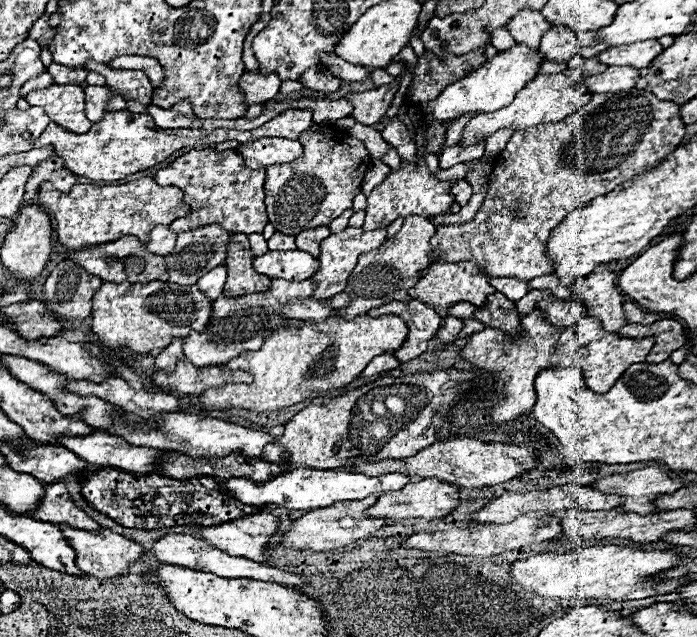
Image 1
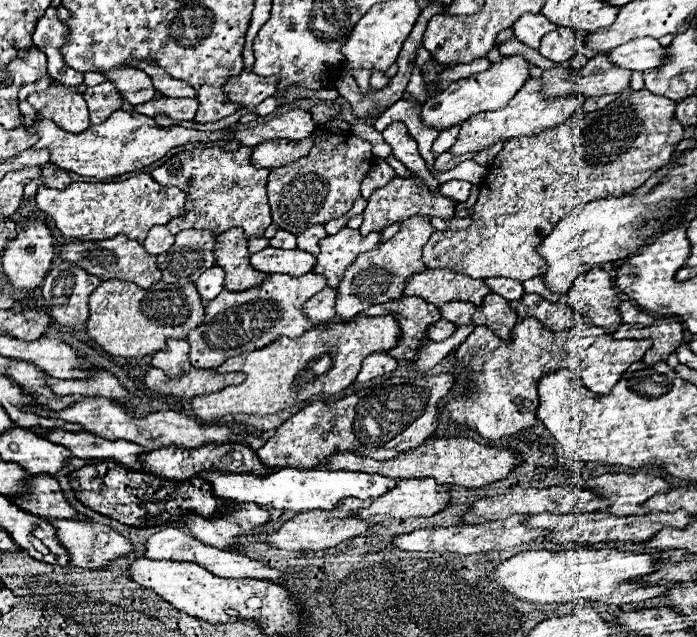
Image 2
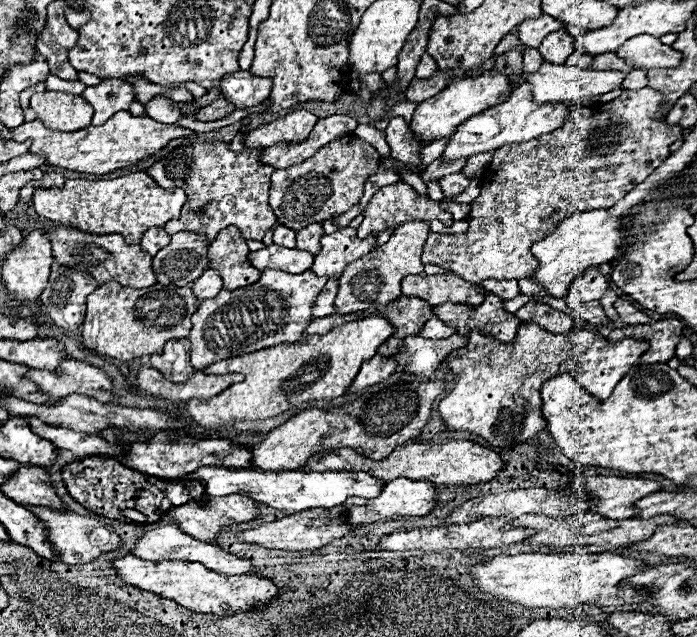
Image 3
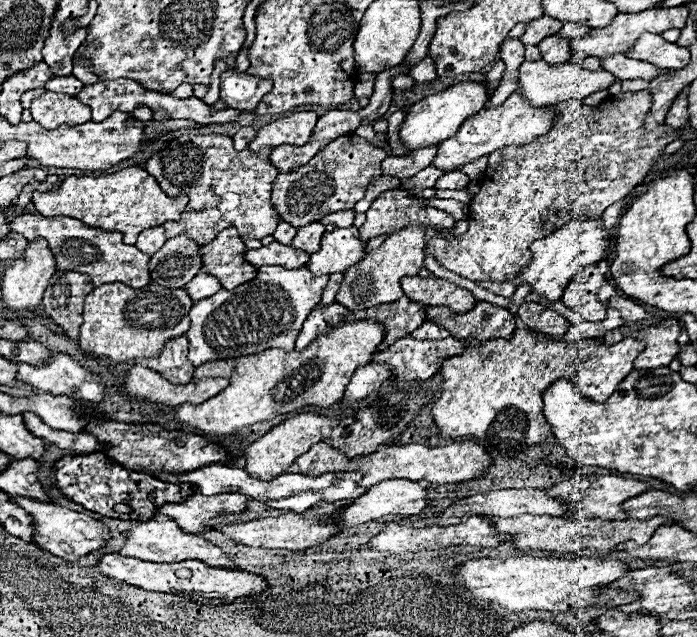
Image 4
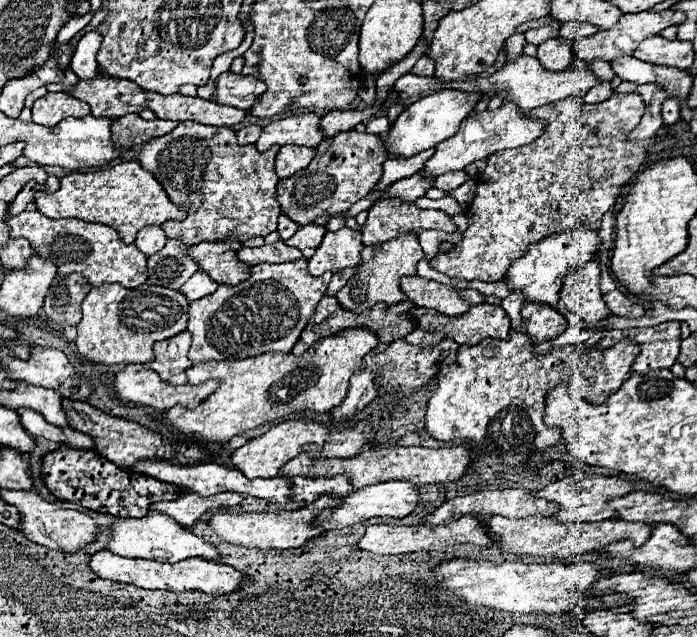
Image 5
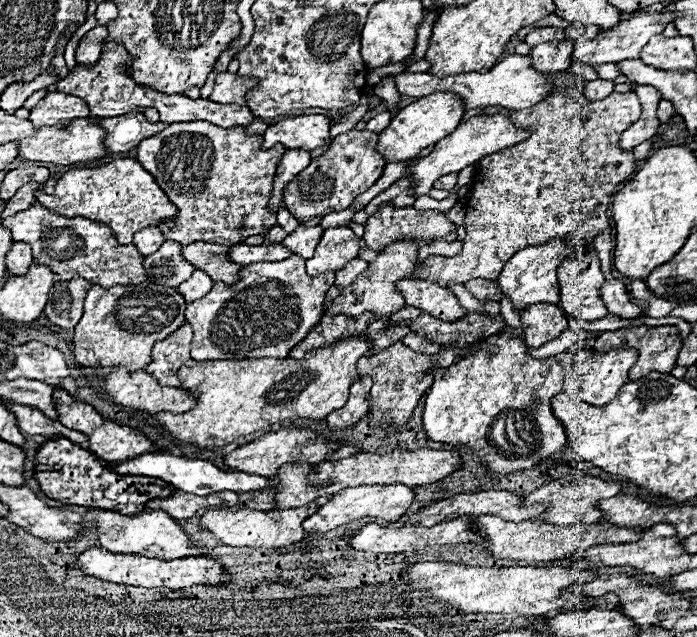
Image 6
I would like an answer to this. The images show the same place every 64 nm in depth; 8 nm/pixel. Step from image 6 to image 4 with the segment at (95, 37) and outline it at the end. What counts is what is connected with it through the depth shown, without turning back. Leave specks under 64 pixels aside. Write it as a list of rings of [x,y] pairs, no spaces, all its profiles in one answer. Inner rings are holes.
[[[74,64],[74,72],[72,72],[80,82],[84,82],[84,84],[96,84],[98,82],[98,76],[94,76],[88,68],[84,68],[84,66],[76,66]]]

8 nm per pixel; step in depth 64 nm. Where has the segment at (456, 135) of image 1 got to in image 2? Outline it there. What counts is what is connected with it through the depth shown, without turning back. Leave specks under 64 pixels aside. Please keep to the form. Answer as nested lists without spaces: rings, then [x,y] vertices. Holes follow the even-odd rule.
[[[458,122],[456,126],[450,126],[448,130],[444,130],[444,132],[442,132],[442,134],[440,134],[440,136],[434,140],[434,144],[432,144],[432,152],[434,152],[436,156],[452,148],[452,144],[456,142],[456,136],[458,136],[460,126],[462,126],[462,122]]]

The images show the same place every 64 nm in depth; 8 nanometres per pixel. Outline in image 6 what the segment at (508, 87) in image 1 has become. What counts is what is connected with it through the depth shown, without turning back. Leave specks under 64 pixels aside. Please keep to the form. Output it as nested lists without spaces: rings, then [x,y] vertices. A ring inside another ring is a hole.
[[[436,92],[426,98],[420,98],[418,102],[402,108],[392,118],[390,126],[380,134],[378,150],[382,152],[382,156],[386,156],[388,162],[416,158],[420,150],[424,150],[426,146],[434,146],[444,136],[450,136],[458,128],[464,112],[466,112],[464,100],[454,92]]]

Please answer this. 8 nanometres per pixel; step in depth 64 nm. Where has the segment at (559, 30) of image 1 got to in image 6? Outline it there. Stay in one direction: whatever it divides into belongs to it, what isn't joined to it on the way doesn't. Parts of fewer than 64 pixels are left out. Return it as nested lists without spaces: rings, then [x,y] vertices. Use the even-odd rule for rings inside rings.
[[[572,40],[538,44],[530,52],[530,58],[534,62],[532,66],[534,66],[534,70],[544,72],[544,74],[564,72],[572,66],[572,50],[574,50]]]

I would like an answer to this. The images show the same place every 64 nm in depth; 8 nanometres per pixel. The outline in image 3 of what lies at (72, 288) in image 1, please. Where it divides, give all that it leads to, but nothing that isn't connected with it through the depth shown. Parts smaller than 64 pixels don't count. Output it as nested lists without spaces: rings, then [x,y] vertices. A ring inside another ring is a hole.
[[[56,266],[50,272],[46,290],[40,300],[48,310],[48,316],[66,330],[74,330],[84,324],[86,296],[98,288],[98,282],[80,270],[68,266]]]

